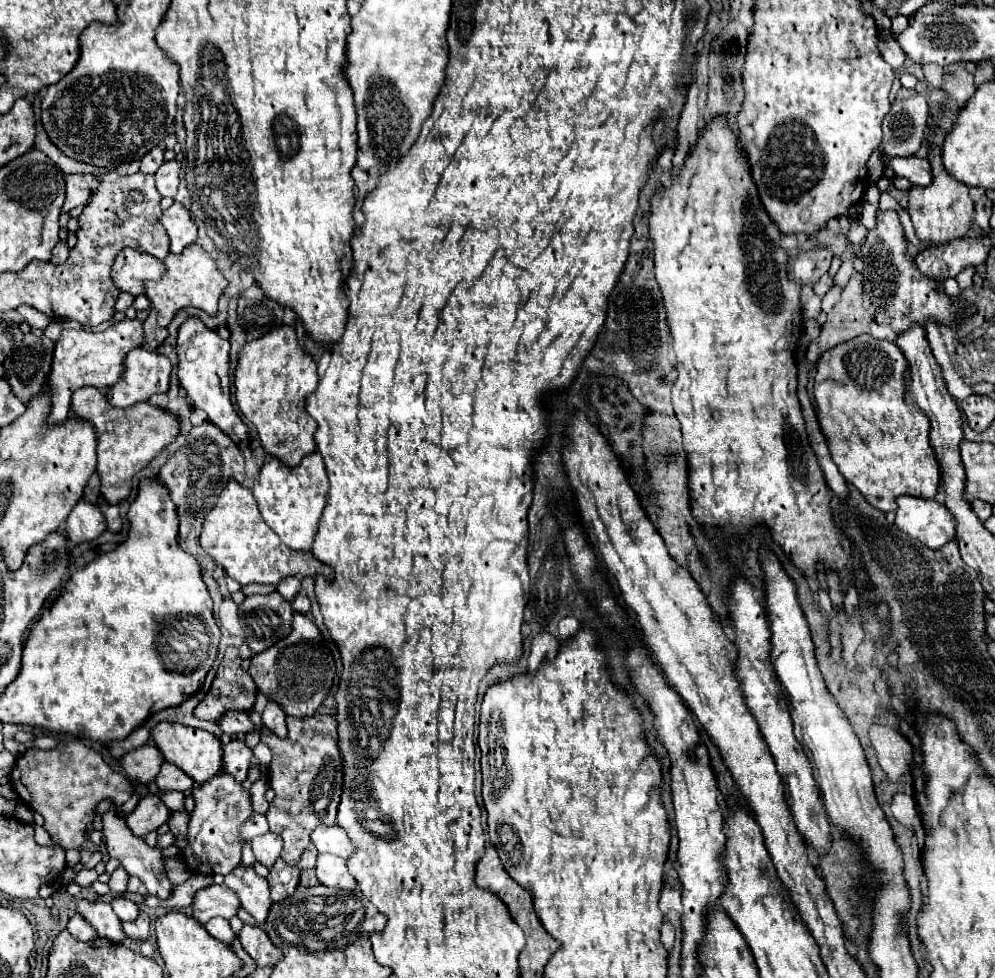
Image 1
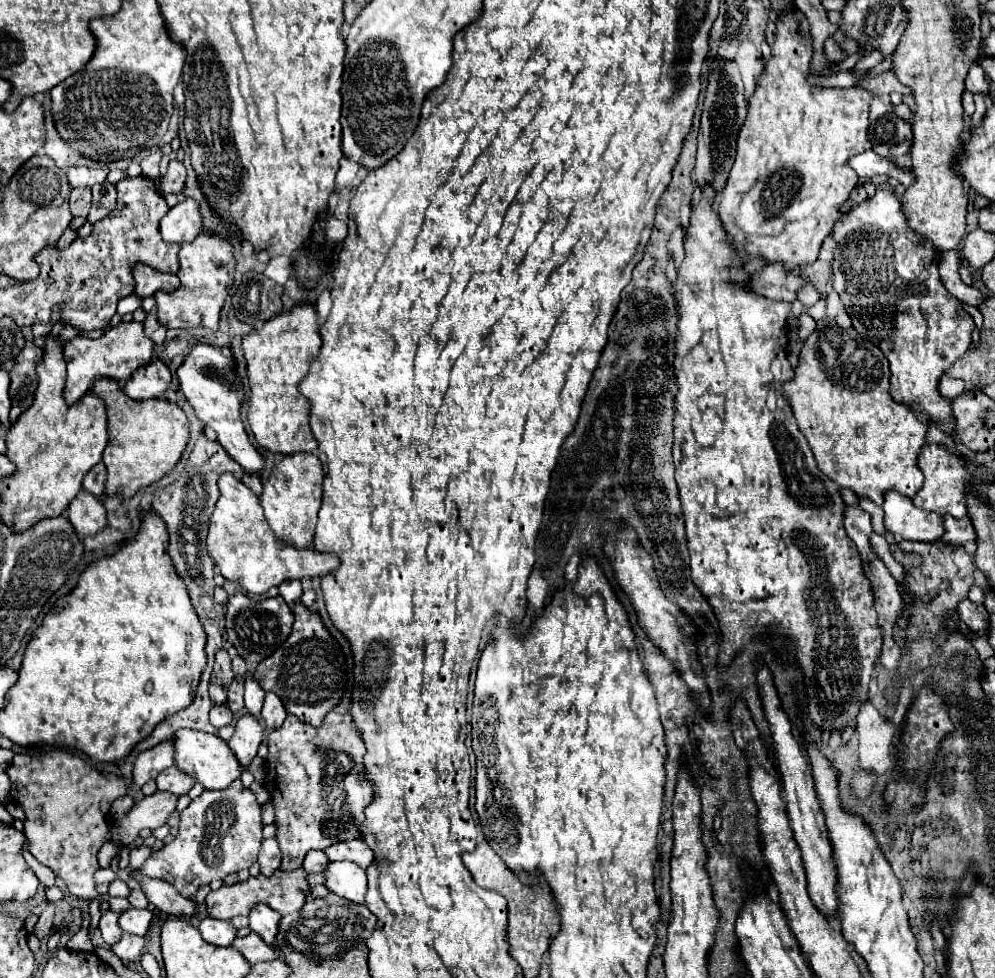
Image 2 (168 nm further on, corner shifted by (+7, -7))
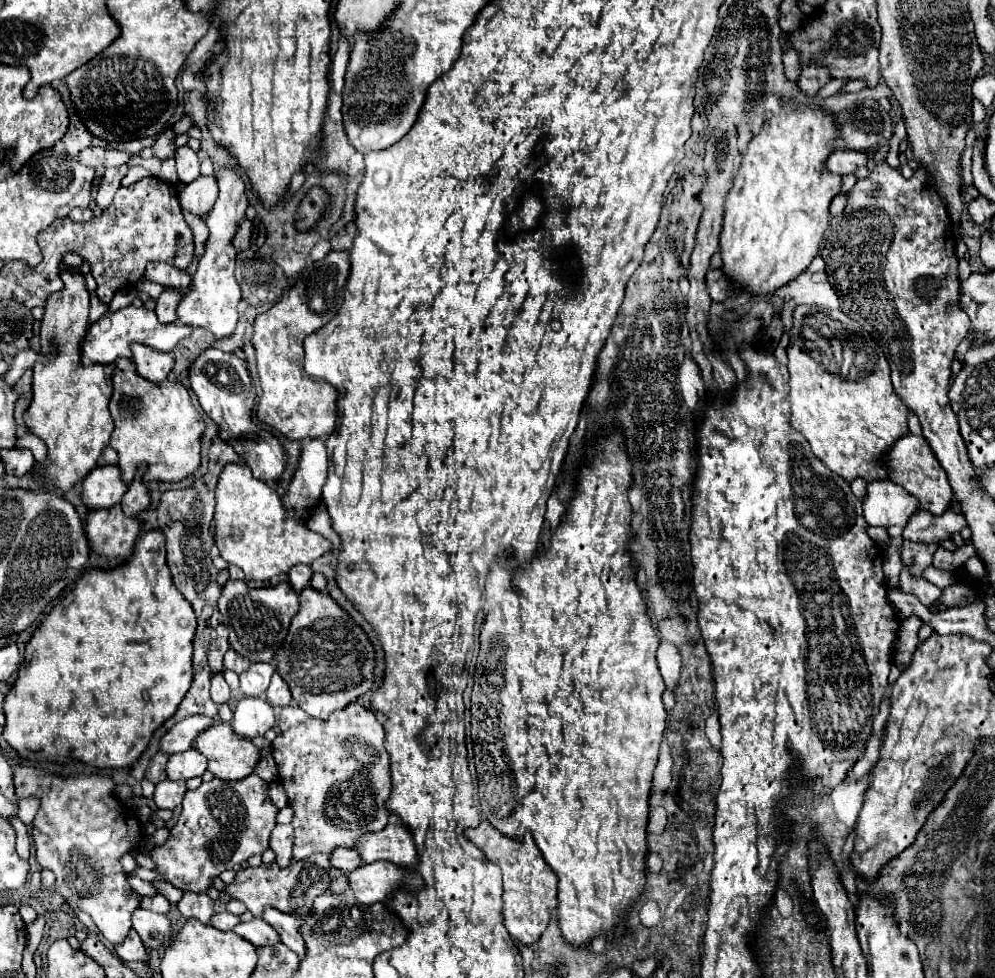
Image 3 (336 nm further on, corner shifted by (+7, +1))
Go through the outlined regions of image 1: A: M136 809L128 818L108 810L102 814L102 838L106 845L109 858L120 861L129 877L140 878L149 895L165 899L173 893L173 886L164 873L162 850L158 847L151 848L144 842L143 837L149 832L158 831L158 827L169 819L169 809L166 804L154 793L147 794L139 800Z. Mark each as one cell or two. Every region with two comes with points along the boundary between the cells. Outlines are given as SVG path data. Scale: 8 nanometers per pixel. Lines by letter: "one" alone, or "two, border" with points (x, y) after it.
A: two, border (127, 818), (128, 827), (142, 838)

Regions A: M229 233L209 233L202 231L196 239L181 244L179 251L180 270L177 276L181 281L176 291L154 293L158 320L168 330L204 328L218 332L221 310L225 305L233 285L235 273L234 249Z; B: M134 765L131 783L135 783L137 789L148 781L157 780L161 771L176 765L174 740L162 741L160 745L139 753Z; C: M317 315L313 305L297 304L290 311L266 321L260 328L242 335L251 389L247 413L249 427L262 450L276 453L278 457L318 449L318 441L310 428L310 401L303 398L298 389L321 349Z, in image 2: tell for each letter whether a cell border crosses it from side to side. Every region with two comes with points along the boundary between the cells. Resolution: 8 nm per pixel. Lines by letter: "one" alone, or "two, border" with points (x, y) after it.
A: one
B: one
C: one

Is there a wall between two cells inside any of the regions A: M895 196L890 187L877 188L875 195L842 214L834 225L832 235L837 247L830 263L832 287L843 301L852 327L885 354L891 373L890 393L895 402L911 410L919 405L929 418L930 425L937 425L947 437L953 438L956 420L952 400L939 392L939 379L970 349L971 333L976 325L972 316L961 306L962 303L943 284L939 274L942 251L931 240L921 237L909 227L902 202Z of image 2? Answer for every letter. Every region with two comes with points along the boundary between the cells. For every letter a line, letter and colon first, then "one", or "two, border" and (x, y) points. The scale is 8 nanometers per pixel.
A: one

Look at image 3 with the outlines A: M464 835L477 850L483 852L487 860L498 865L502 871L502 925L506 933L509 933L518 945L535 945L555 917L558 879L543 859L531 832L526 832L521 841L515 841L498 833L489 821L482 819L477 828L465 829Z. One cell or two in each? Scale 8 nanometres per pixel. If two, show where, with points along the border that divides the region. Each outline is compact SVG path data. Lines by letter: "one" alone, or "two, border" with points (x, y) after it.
A: one

